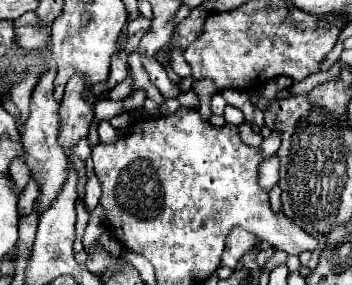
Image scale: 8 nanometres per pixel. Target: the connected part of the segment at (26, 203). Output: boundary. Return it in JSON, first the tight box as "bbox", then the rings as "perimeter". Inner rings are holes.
{"bbox":[19,180,37,216],"perimeter":[[[29,180],[29,186],[23,190],[23,194],[21,194],[21,198],[19,198],[19,214],[21,214],[21,216],[31,214],[35,198],[37,198],[37,186],[35,186],[33,180]]]}

